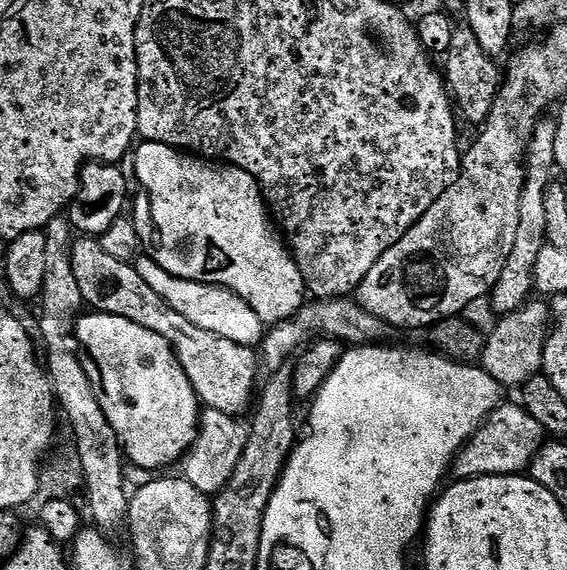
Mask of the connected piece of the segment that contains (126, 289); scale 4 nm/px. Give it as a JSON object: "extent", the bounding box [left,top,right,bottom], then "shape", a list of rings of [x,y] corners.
{"extent":[69,236,259,418],"shape":[[[78,236],[69,247],[69,262],[71,271],[77,273],[75,283],[80,285],[82,302],[90,310],[131,319],[131,323],[139,323],[139,327],[155,331],[155,335],[163,335],[163,339],[167,339],[183,371],[187,373],[187,379],[191,381],[198,402],[204,408],[235,418],[240,418],[241,412],[250,408],[258,388],[259,374],[259,357],[250,346],[231,343],[231,339],[223,339],[215,335],[215,331],[203,331],[203,327],[195,327],[195,323],[183,319],[179,311],[172,309],[163,299],[159,299],[159,295],[155,295],[155,291],[151,291],[151,287],[147,287],[130,262],[107,255],[96,236]]]}

